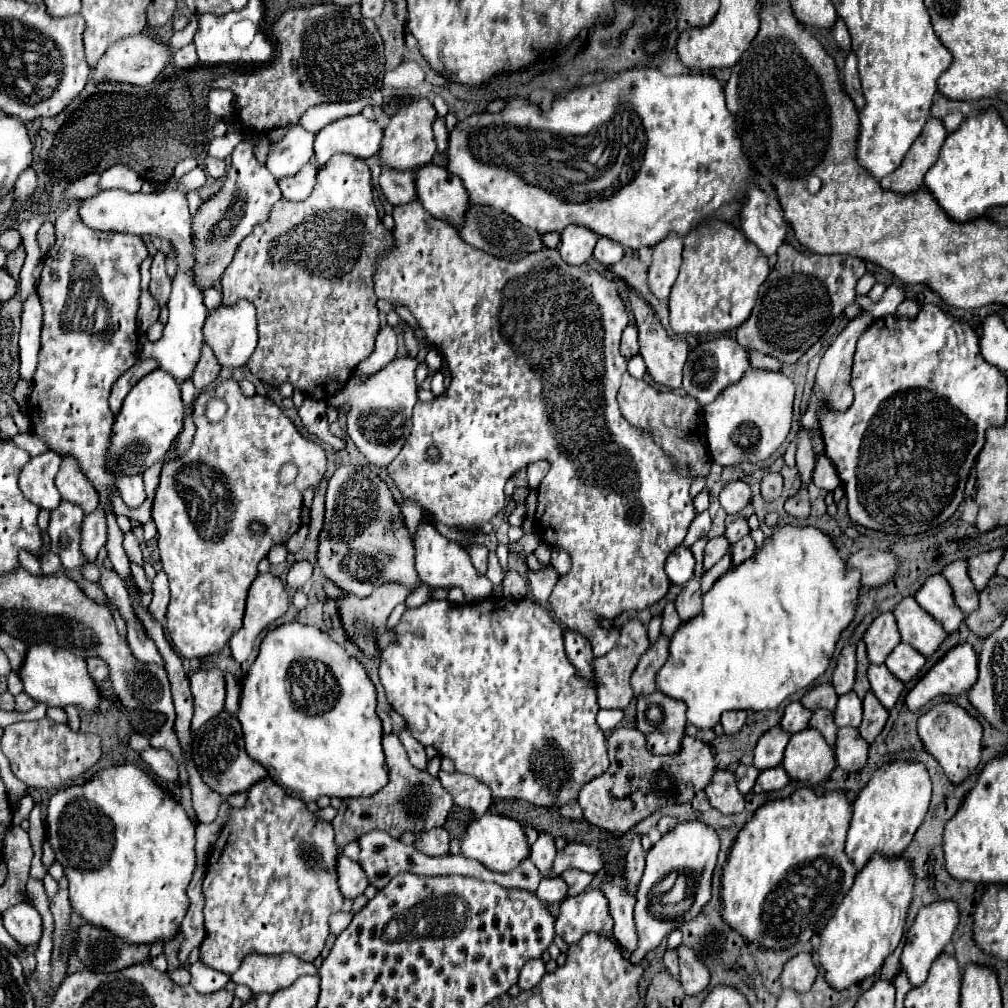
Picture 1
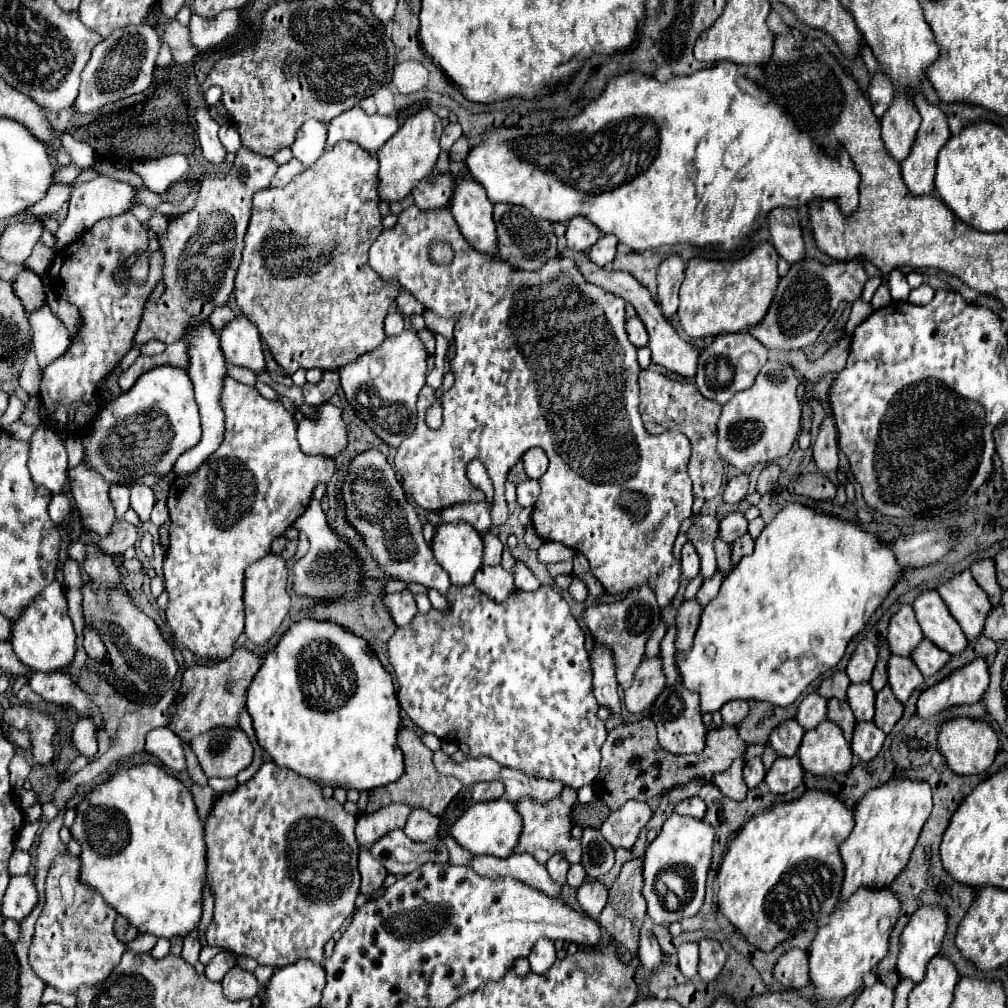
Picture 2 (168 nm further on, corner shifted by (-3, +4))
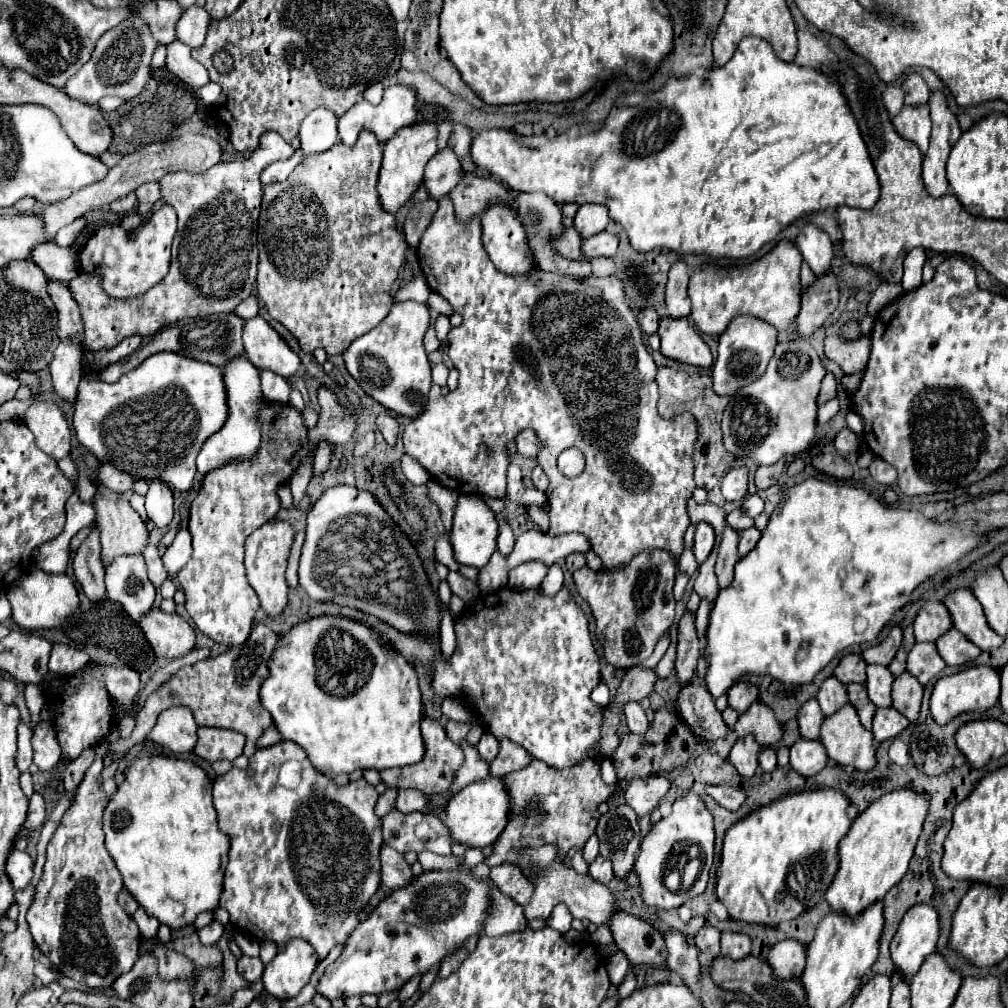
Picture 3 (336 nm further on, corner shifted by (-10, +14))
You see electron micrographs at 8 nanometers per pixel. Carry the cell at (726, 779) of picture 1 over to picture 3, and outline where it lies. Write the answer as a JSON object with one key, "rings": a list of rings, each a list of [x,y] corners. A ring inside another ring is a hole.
{"rings":[[[746,736],[736,740],[734,748],[730,750],[728,762],[736,768],[736,772],[742,778],[752,778],[758,768],[758,754],[760,754],[760,746],[754,742],[752,736]]]}

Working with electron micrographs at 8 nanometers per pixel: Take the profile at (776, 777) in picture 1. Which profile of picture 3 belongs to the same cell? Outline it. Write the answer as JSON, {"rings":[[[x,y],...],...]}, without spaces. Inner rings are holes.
{"rings":[[[798,740],[790,748],[790,768],[796,770],[800,776],[814,776],[818,774],[828,762],[824,746],[820,740]]]}

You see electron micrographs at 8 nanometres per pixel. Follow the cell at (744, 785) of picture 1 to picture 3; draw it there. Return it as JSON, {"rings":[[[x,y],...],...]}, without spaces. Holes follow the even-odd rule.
{"rings":[[[764,748],[758,756],[758,766],[762,772],[774,772],[776,768],[776,750],[774,748]]]}

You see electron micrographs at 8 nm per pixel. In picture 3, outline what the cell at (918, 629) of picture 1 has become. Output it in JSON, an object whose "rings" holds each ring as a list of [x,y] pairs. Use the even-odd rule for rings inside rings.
{"rings":[[[954,590],[944,598],[944,604],[952,614],[952,626],[980,650],[994,650],[1004,642],[1004,638],[992,632],[986,624],[984,612],[970,590]]]}

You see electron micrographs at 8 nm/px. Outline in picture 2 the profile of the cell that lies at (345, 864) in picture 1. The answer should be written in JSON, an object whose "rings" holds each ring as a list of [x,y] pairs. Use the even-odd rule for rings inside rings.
{"rings":[[[361,850],[359,856],[359,872],[361,872],[361,892],[367,896],[373,896],[375,890],[379,890],[385,882],[387,870],[383,868],[383,864],[379,864],[369,850]]]}

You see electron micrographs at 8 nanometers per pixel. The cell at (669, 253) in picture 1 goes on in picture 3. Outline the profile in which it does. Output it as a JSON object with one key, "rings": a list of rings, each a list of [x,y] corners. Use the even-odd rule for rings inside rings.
{"rings":[[[684,260],[672,264],[668,272],[666,284],[666,312],[672,318],[682,318],[690,314],[690,300],[688,300],[688,266]]]}

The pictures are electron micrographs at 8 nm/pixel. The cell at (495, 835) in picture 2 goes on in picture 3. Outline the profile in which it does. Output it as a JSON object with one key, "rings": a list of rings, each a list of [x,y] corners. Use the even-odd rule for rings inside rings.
{"rings":[[[486,778],[480,782],[474,782],[454,794],[446,806],[446,820],[444,824],[448,826],[452,840],[474,846],[474,848],[484,848],[492,846],[496,838],[504,832],[504,826],[508,826],[508,814],[510,814],[510,794],[508,788],[500,778]]]}

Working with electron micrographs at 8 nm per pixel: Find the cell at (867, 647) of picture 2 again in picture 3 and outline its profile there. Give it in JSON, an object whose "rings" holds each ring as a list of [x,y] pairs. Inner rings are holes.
{"rings":[[[898,626],[890,628],[888,636],[878,644],[878,646],[872,646],[868,650],[862,652],[862,658],[866,664],[880,664],[880,666],[888,666],[890,660],[894,658],[896,650],[900,648],[900,642],[902,642],[902,630]]]}

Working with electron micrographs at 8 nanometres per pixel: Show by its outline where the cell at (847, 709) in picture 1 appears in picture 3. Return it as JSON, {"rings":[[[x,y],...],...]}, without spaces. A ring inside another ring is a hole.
{"rings":[[[868,666],[866,668],[866,690],[868,690],[868,698],[874,702],[876,708],[882,706],[890,706],[892,698],[890,698],[890,686],[894,682],[894,676],[890,674],[890,670],[886,666]]]}

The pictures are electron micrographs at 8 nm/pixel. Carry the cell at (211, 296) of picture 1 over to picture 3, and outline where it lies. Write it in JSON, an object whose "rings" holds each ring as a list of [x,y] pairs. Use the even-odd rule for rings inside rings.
{"rings":[[[250,296],[240,306],[236,306],[234,314],[240,316],[240,318],[244,318],[244,320],[250,320],[252,316],[256,316],[258,314],[258,300],[256,300],[256,296]]]}

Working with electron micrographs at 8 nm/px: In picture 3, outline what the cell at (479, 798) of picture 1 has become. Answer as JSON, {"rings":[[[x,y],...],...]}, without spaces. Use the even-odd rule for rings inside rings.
{"rings":[[[508,742],[508,744],[500,746],[500,754],[496,756],[496,760],[490,766],[490,776],[504,778],[528,764],[530,764],[528,752],[520,750],[520,746],[514,746],[512,742]]]}

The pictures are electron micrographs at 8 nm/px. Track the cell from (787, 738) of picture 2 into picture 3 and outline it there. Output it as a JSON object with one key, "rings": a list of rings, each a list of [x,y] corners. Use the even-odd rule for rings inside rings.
{"rings":[[[812,698],[808,700],[800,710],[798,710],[798,730],[800,730],[800,736],[806,738],[806,740],[818,740],[818,730],[820,730],[820,724],[824,720],[822,712],[820,712],[820,706],[818,702]]]}

